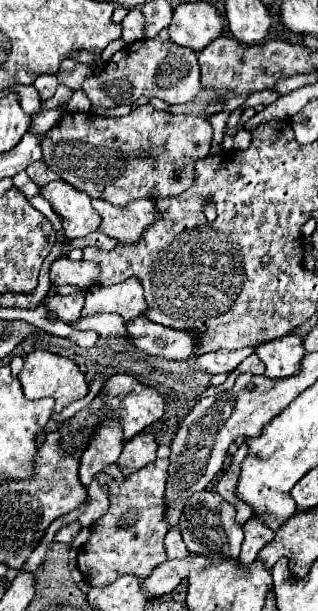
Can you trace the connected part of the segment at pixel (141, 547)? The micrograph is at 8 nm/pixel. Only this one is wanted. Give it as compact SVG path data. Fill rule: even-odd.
M156 460L138 472L130 474L122 482L108 474L98 476L98 484L108 488L110 508L90 526L88 542L78 550L78 568L90 586L108 586L124 574L138 578L150 576L150 572L166 560L164 536L168 526L164 522L164 486L168 476L168 460Z

